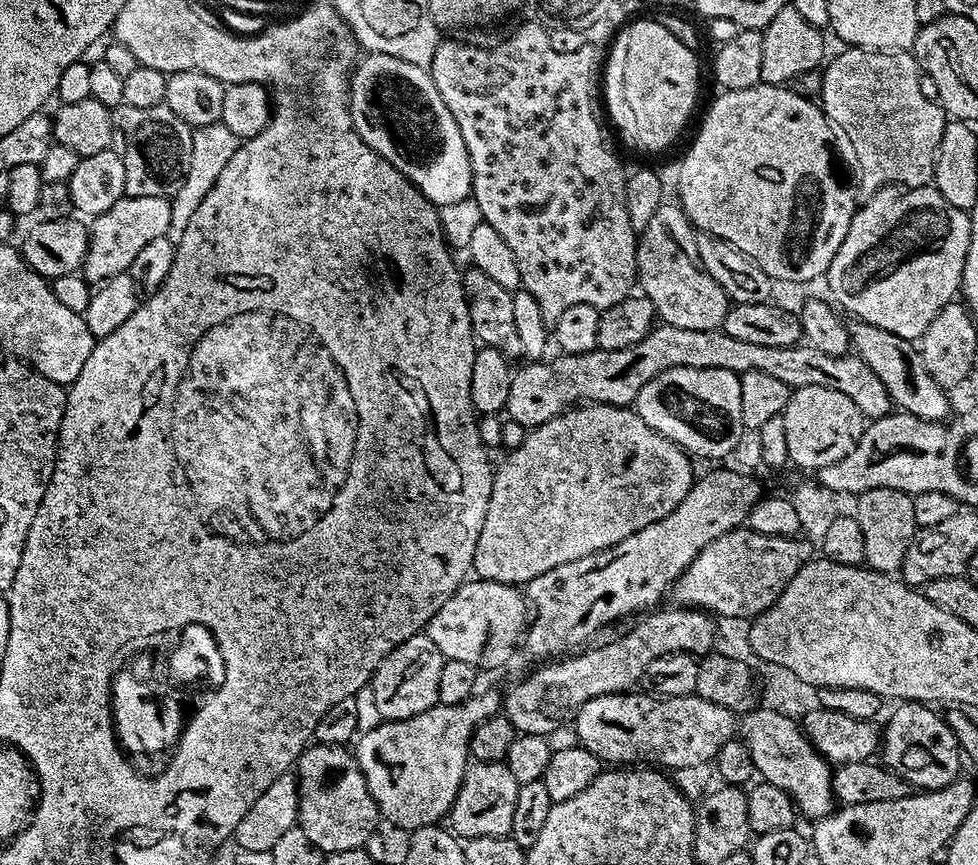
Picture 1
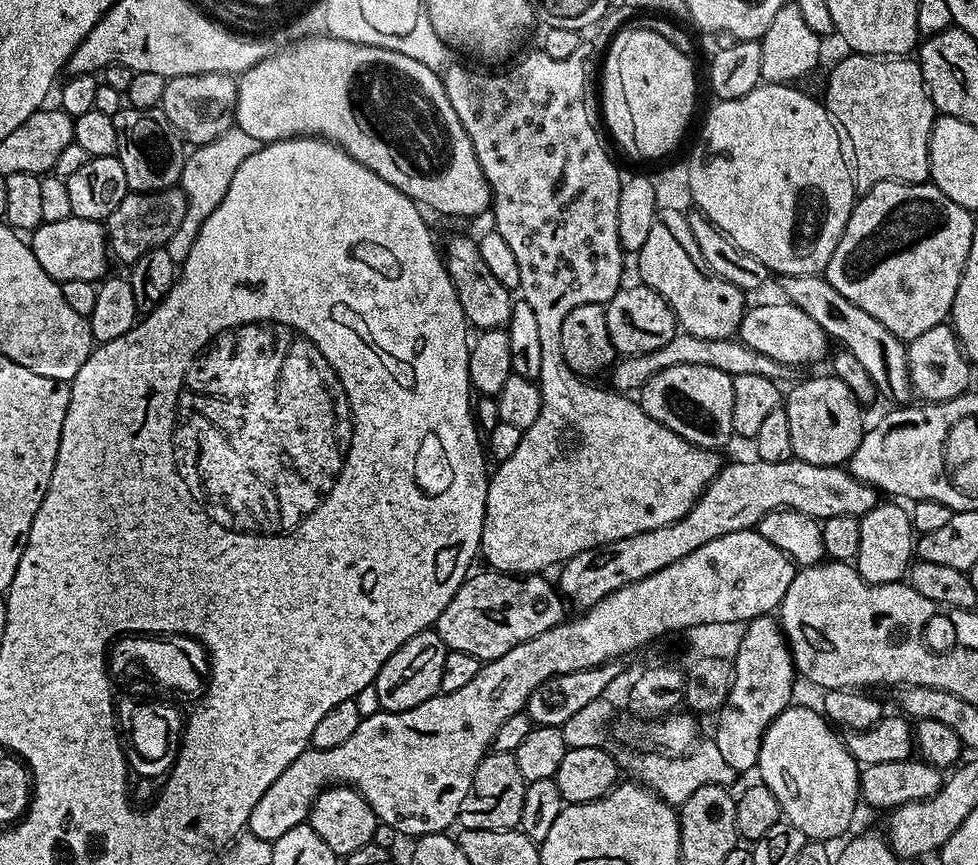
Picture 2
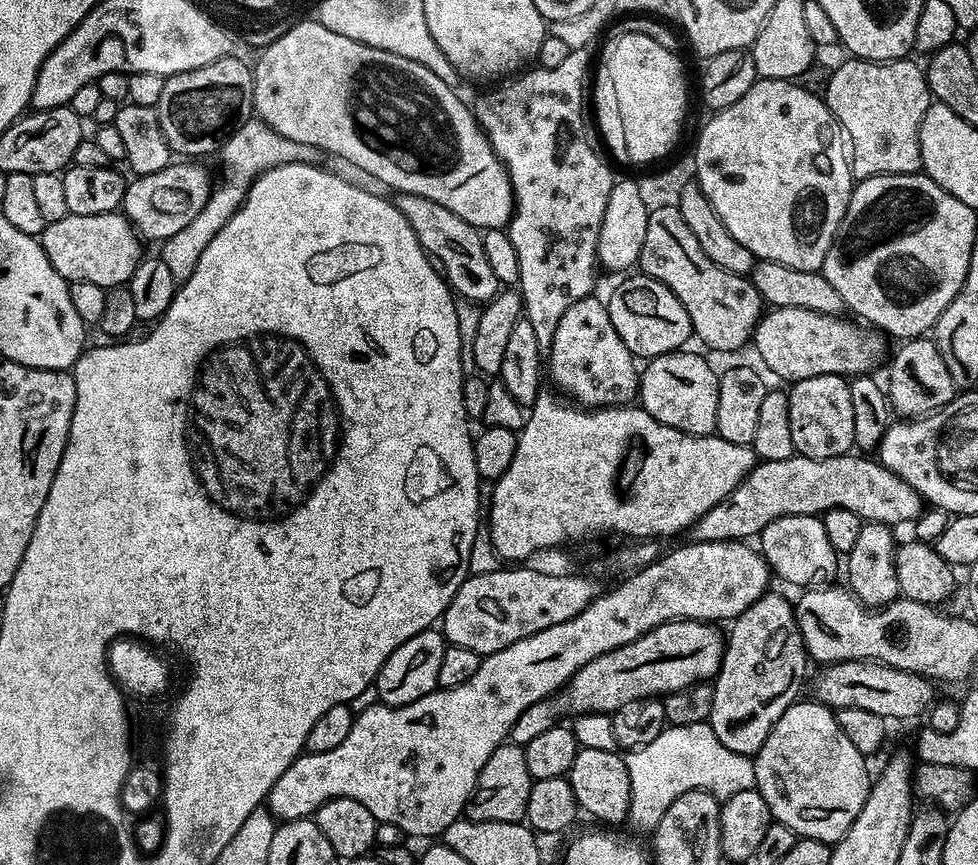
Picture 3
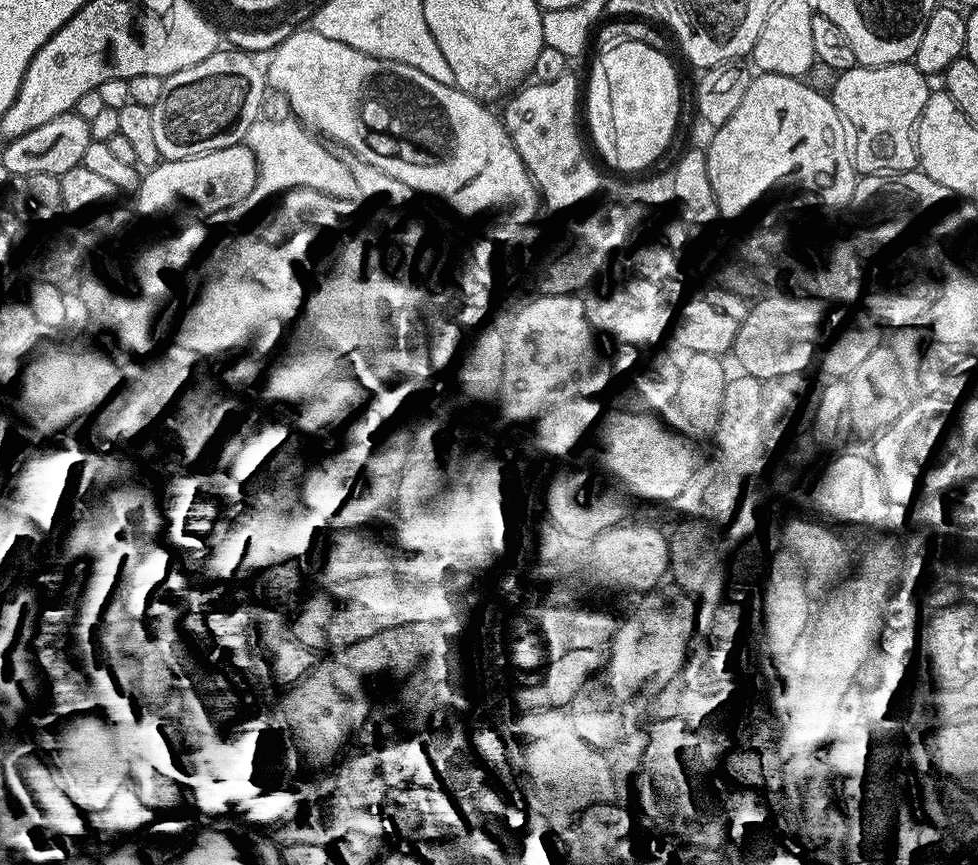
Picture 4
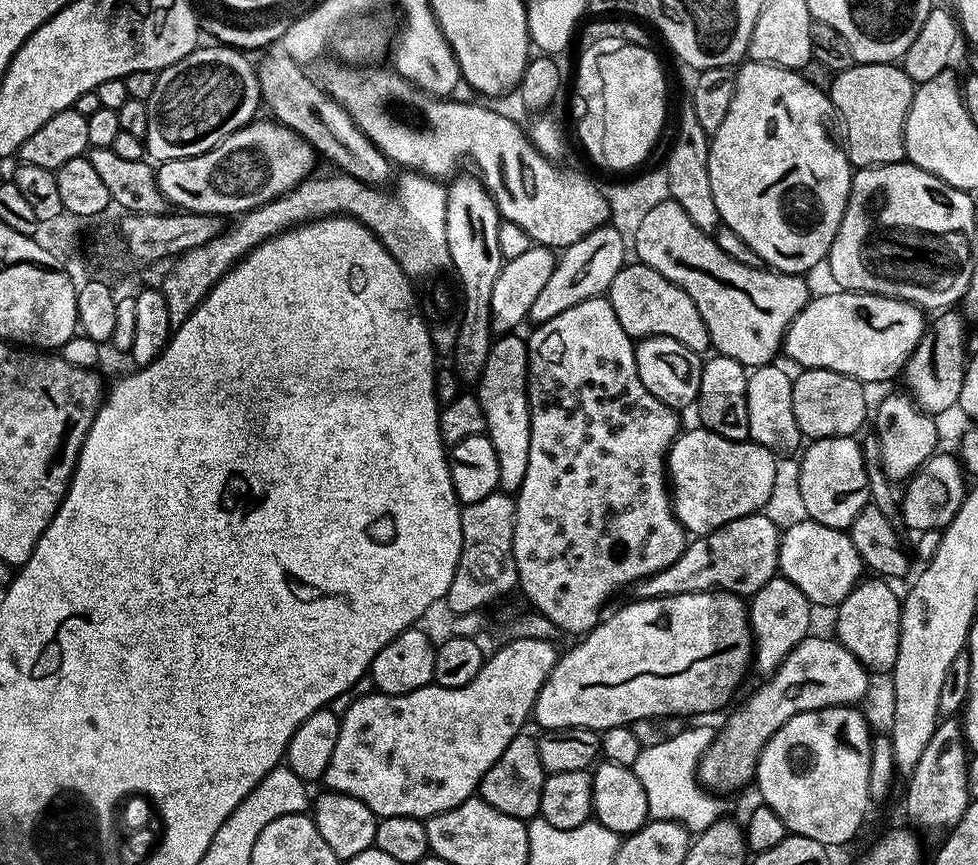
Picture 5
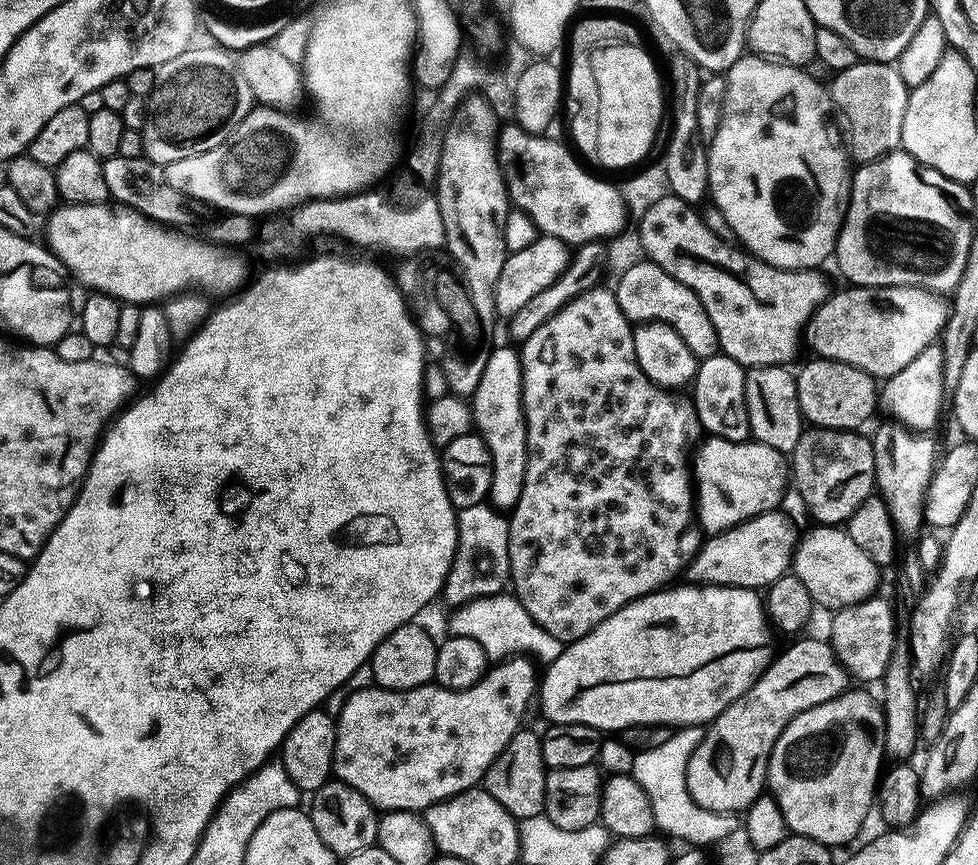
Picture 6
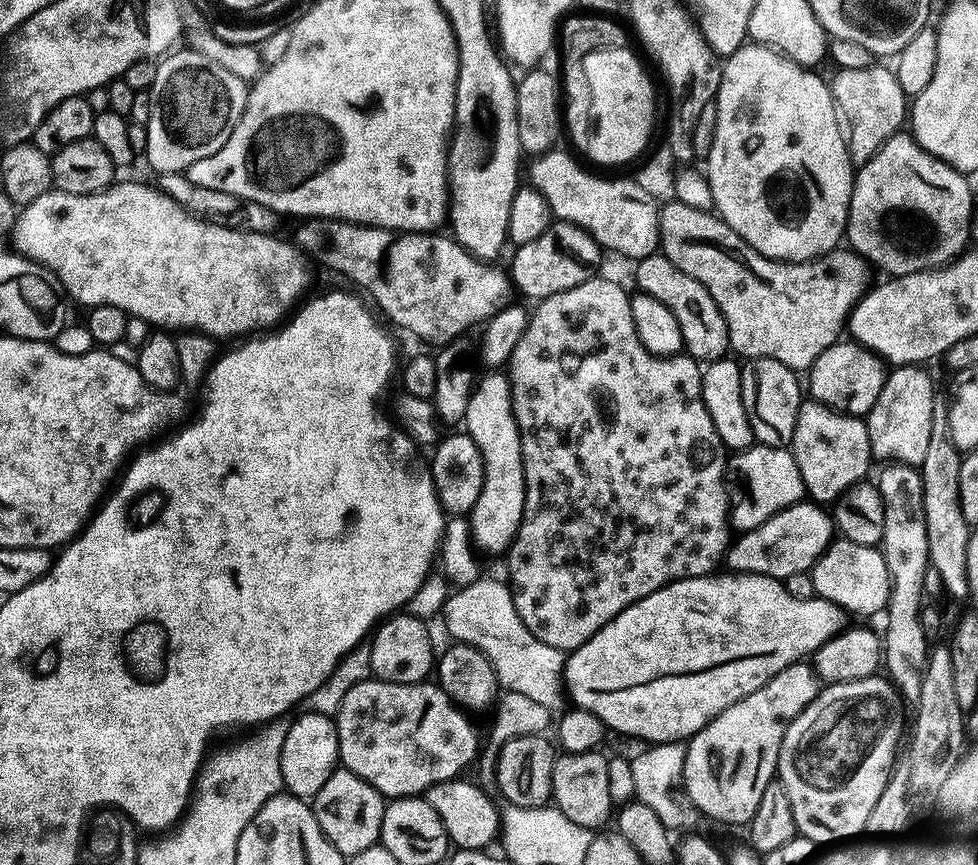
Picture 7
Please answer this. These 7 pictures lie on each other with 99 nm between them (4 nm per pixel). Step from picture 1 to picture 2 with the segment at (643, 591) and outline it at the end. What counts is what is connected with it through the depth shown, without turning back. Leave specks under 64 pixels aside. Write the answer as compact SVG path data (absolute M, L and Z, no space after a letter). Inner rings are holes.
M768 458L768 460L748 460L745 464L725 463L720 473L709 482L707 490L697 498L696 505L681 520L670 526L662 526L658 530L646 530L642 534L634 534L618 542L591 548L574 558L565 560L559 569L561 572L558 588L569 605L577 604L577 609L587 610L602 598L614 594L614 590L638 582L662 570L662 566L670 566L670 562L678 562L678 558L686 558L686 554L698 550L698 546L706 546L706 542L714 542L714 538L722 538L722 534L734 534L747 528L755 529L760 519L771 512L781 510L801 512L807 516L815 516L822 522L826 518L834 518L843 512L847 512L849 516L861 517L876 503L878 503L876 489L857 480L851 472L841 470L836 466L827 468L795 458L790 458L786 462Z

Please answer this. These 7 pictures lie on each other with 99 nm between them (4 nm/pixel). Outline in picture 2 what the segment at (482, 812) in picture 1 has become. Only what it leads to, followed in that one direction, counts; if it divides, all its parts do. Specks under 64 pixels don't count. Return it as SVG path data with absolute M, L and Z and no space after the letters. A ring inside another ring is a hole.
M489 751L478 762L474 770L474 778L470 782L470 790L466 798L462 798L458 824L461 829L502 830L515 829L522 818L522 798L526 781L522 778L522 770L518 770L515 755L510 752Z

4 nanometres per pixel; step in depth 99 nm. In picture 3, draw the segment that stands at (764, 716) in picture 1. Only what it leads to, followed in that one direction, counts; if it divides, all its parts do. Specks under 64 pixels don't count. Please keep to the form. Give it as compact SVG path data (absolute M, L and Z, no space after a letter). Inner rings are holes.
M801 699L790 705L786 714L778 718L774 730L770 734L754 757L756 766L757 792L766 798L766 806L770 806L775 823L785 824L797 837L806 840L820 840L829 846L843 838L846 830L858 818L862 806L872 788L872 780L868 776L869 761L859 750L842 734L842 726L838 726L836 712L826 704L815 699Z

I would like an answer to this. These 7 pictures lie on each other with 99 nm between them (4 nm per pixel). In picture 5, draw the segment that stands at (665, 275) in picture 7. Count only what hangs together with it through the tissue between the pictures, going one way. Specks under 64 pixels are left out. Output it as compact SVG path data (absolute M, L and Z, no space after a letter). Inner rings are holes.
M628 262L618 274L614 274L614 282L608 287L606 298L614 306L614 314L618 314L618 322L622 322L622 330L633 338L646 336L669 336L682 342L690 350L701 354L709 351L712 339L706 330L706 322L702 322L702 314L698 314L698 306L674 282L670 282L658 270L639 262Z

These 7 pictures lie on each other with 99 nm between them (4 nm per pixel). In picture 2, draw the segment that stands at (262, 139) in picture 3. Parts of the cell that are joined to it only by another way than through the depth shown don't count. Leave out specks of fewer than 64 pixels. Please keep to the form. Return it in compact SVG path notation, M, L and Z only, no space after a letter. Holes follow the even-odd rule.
M233 126L227 128L218 138L193 147L187 153L179 182L184 197L188 199L186 214L182 218L182 226L178 226L174 234L170 234L166 245L170 258L177 266L183 265L185 258L190 254L190 246L194 246L194 238L198 238L202 222L206 222L206 218L214 214L222 198L226 198L226 190L230 190L230 182L234 182L238 166L242 166L242 162L246 162L246 158L250 158L250 154L254 154L261 146L261 141L250 138L246 130Z

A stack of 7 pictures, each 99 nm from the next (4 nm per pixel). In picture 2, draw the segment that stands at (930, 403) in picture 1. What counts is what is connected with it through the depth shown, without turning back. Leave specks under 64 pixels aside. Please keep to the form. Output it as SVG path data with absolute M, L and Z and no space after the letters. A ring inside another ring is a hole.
M823 275L782 276L779 277L778 283L780 283L780 292L784 295L781 297L787 303L798 306L798 310L810 314L810 318L818 322L818 326L828 337L835 343L836 340L840 343L837 345L843 351L854 354L854 358L858 358L858 363L866 369L866 374L870 374L870 378L876 383L876 391L881 397L889 396L890 399L896 400L892 402L908 402L911 401L908 399L913 399L905 341L898 339L890 330L886 330L886 326L882 326L878 318L866 314L862 306L854 306L850 298L842 298L842 294L838 294L838 290L834 290L834 286L830 286L830 282Z

